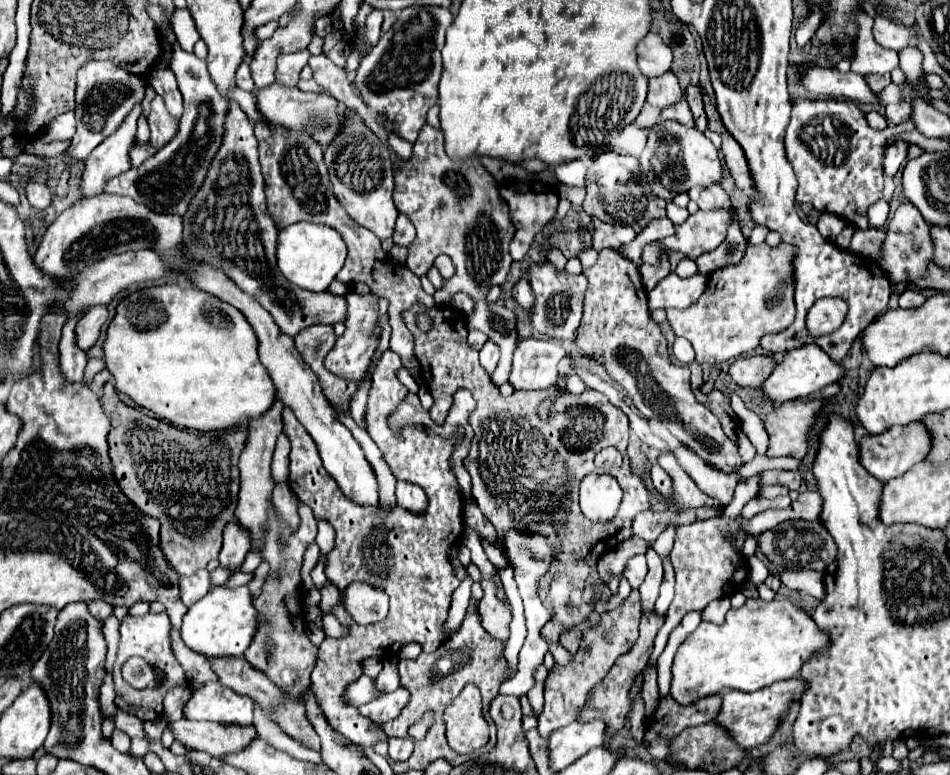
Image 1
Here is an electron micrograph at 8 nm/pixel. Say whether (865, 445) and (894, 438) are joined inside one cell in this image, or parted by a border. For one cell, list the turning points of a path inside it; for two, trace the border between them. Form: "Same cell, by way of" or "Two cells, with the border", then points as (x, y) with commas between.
Same cell, by way of (882, 438)

